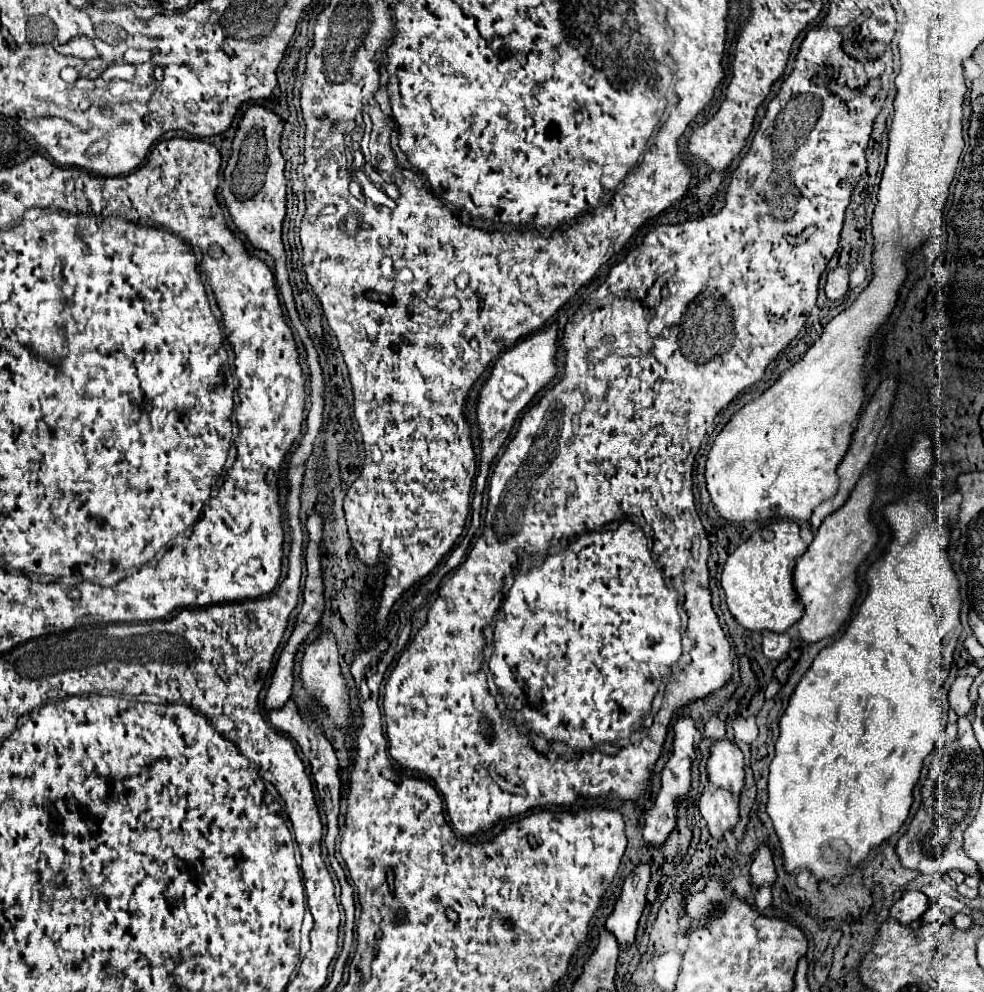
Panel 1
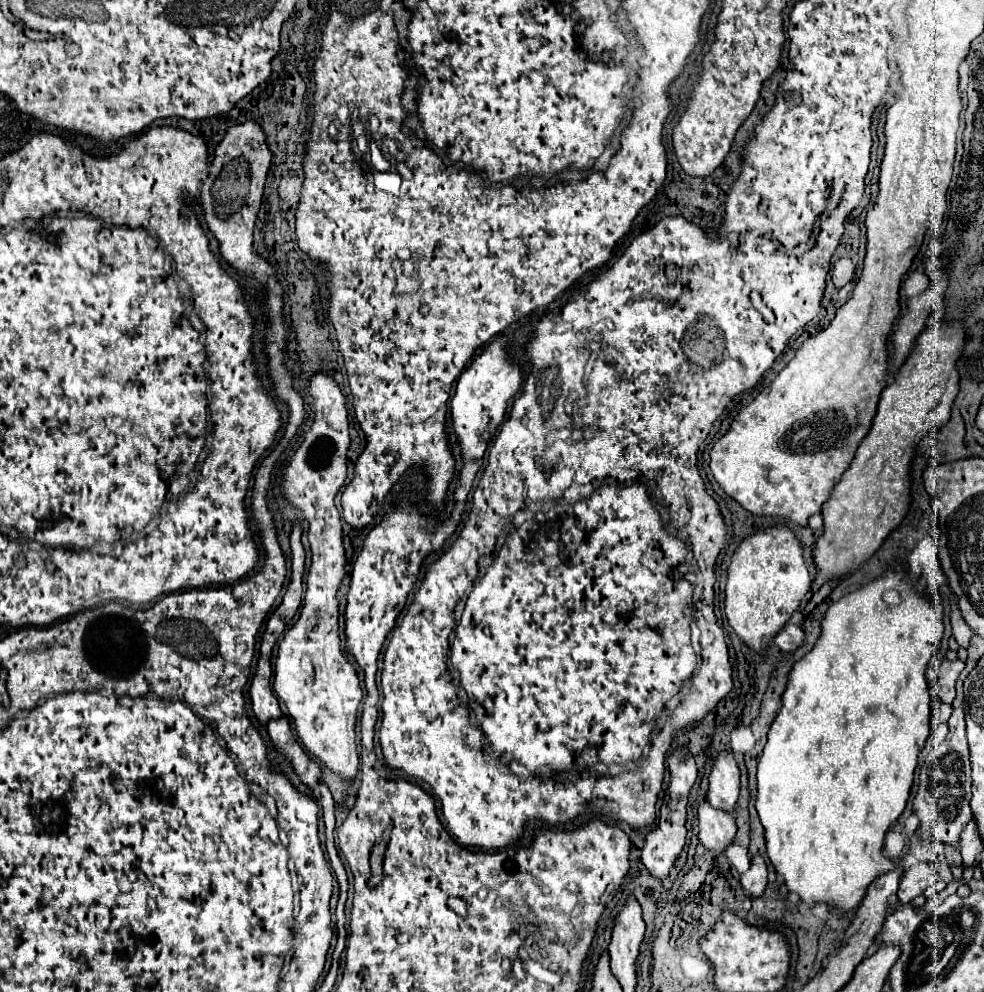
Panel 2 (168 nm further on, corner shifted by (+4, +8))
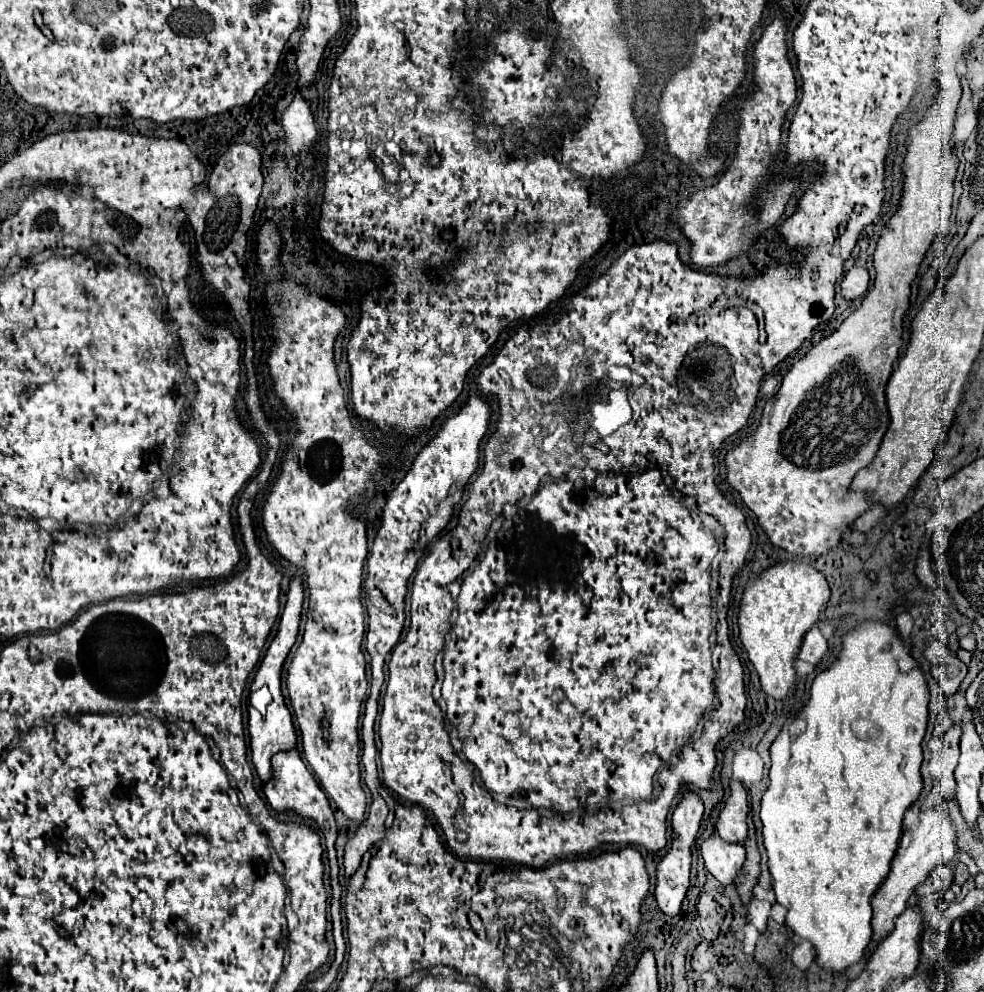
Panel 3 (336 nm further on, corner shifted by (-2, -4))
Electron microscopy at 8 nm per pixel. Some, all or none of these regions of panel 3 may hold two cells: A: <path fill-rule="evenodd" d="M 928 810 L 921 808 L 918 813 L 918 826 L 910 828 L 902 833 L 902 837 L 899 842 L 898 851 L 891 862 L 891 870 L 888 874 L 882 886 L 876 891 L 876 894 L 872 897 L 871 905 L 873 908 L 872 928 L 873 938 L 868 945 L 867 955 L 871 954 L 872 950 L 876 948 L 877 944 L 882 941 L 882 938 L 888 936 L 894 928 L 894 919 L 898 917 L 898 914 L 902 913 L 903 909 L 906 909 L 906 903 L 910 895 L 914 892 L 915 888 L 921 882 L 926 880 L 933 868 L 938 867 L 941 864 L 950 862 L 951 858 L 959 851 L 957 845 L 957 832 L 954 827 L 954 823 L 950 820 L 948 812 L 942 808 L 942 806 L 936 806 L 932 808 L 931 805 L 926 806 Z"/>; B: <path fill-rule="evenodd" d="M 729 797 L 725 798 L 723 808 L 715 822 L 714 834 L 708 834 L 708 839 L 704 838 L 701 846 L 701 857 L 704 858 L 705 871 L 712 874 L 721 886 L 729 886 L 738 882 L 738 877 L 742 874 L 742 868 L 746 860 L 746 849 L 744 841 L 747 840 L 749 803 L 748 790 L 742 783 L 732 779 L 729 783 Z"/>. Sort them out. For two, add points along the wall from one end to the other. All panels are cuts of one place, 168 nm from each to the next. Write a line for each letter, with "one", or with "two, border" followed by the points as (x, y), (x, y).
A: one
B: two, border (714, 834), (731, 843), (742, 844)

